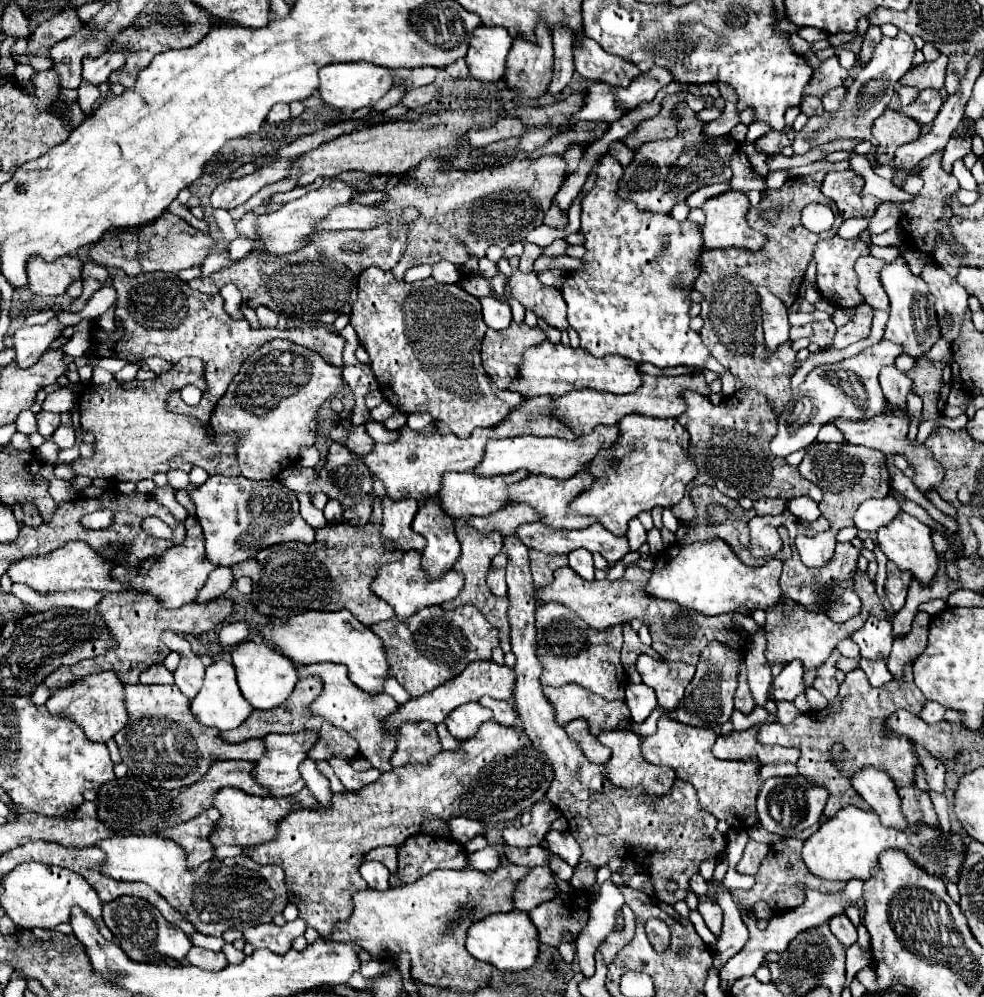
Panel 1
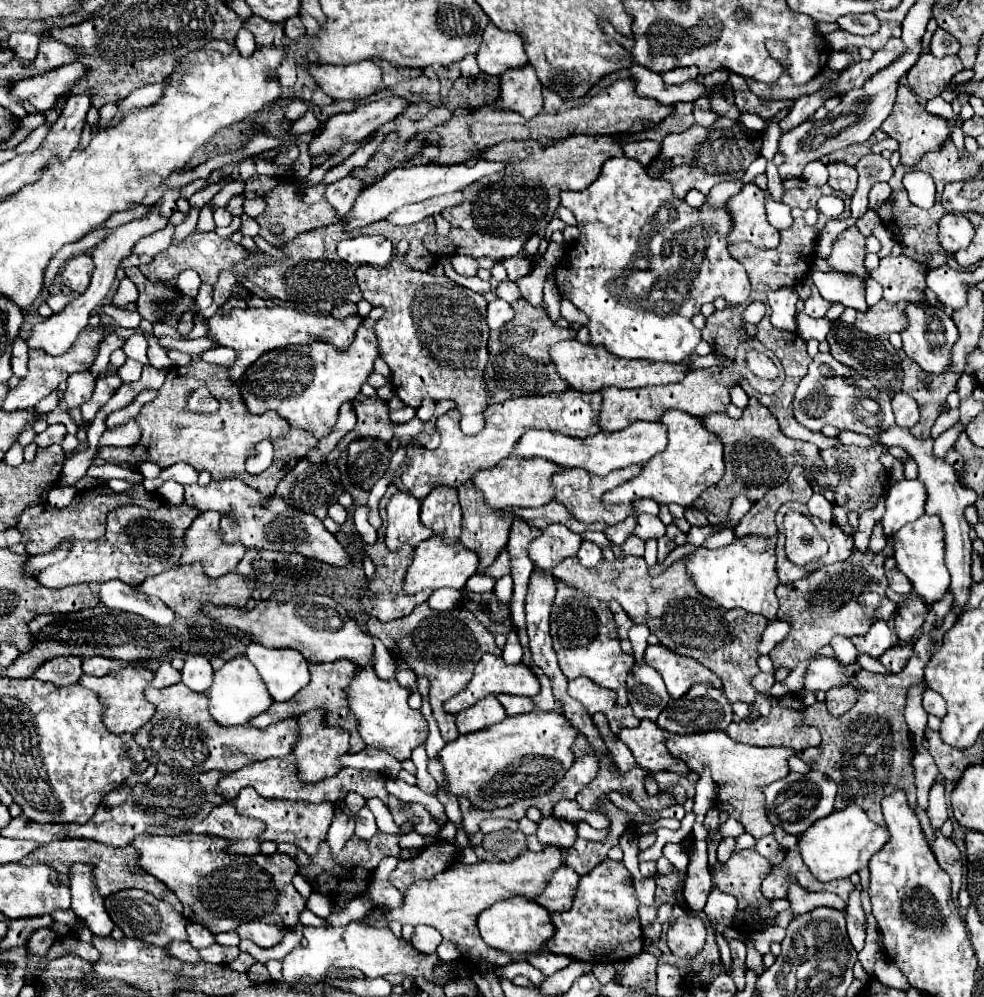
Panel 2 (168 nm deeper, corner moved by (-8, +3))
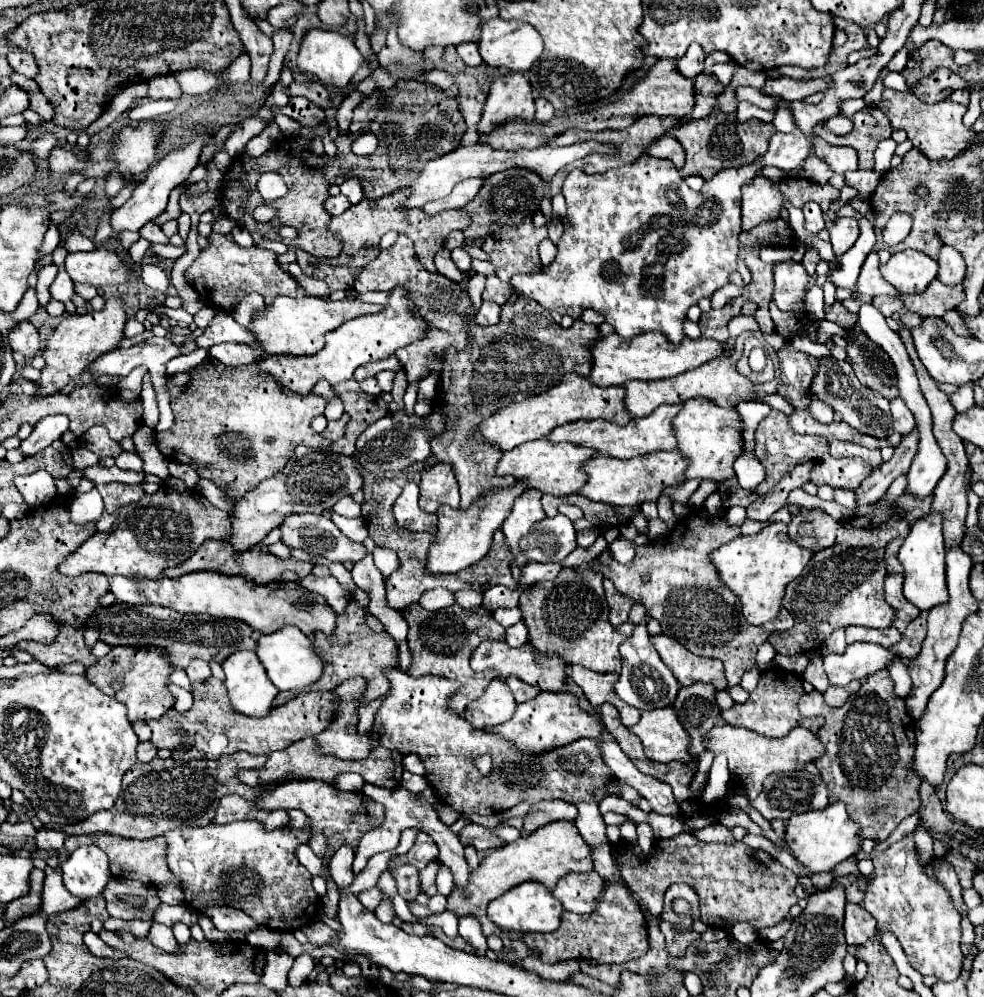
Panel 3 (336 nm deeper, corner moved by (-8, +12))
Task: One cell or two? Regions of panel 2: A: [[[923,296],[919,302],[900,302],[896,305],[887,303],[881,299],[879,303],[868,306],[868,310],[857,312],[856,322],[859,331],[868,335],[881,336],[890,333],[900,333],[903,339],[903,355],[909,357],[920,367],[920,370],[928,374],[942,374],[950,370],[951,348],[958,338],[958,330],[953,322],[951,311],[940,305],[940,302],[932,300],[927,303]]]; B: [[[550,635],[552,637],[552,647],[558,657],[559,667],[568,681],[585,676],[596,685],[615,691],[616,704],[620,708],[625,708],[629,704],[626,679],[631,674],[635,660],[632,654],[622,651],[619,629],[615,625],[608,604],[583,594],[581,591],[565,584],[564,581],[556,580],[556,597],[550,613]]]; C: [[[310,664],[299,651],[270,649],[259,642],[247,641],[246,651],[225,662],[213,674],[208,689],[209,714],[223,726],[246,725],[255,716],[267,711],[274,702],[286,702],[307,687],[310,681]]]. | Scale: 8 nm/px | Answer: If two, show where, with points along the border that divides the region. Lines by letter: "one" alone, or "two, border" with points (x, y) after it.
A: two, border (908, 302), (903, 311), (906, 323), (899, 332)
B: one
C: two, border (244, 653), (244, 656), (256, 668), (273, 702)

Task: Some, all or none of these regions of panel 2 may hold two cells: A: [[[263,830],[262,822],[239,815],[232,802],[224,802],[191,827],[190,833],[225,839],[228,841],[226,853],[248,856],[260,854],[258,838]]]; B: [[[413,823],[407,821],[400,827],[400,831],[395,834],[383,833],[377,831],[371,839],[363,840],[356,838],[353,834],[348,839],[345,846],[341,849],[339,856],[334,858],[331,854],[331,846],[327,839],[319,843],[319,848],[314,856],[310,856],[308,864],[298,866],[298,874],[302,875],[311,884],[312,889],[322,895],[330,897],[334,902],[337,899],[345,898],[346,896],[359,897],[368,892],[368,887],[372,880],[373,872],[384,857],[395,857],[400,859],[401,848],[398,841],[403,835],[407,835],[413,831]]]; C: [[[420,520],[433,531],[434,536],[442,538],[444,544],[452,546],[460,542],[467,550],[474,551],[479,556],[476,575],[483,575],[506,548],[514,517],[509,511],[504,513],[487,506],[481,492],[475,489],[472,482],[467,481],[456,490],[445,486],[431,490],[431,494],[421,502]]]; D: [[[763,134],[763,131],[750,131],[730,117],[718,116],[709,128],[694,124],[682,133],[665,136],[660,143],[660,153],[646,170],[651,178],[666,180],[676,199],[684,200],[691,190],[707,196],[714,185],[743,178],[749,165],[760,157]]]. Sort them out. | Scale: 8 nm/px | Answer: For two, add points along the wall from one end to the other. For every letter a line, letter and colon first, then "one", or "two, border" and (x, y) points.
A: one
B: one
C: two, border (456, 490), (461, 509), (460, 541)
D: one

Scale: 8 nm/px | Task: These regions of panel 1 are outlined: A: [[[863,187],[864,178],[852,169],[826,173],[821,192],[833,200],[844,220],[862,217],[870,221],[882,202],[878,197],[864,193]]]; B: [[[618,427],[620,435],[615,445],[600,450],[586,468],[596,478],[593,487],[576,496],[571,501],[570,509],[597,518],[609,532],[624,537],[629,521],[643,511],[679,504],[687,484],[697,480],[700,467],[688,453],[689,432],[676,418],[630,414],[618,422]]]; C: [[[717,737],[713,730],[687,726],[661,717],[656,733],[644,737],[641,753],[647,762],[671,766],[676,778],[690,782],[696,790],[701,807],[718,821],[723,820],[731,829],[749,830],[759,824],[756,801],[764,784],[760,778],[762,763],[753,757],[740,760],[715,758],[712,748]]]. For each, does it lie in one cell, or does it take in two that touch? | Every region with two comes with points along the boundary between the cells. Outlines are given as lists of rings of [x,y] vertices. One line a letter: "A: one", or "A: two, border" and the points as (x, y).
A: one
B: one
C: one

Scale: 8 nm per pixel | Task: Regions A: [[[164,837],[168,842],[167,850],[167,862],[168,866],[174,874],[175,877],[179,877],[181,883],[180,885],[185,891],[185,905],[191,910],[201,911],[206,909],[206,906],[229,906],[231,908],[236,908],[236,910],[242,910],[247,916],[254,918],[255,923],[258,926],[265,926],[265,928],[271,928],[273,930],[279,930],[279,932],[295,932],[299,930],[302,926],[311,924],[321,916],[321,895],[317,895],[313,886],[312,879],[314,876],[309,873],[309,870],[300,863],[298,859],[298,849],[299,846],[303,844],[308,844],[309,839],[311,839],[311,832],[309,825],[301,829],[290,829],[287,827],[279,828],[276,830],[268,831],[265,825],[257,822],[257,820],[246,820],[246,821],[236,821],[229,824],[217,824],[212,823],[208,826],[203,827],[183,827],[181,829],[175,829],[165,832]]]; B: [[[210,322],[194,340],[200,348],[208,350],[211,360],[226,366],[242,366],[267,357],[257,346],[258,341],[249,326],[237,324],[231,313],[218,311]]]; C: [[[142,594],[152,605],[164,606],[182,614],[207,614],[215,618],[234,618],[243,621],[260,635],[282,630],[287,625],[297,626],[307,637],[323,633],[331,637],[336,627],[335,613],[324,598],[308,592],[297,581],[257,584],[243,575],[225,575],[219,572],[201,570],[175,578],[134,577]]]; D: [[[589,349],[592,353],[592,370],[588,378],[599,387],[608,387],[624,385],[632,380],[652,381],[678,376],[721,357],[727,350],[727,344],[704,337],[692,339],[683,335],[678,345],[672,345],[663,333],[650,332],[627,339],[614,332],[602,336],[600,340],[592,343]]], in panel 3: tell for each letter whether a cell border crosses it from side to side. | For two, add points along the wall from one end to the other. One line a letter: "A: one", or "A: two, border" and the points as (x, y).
A: one
B: two, border (256, 346), (224, 342), (213, 345), (208, 351)
C: one
D: one

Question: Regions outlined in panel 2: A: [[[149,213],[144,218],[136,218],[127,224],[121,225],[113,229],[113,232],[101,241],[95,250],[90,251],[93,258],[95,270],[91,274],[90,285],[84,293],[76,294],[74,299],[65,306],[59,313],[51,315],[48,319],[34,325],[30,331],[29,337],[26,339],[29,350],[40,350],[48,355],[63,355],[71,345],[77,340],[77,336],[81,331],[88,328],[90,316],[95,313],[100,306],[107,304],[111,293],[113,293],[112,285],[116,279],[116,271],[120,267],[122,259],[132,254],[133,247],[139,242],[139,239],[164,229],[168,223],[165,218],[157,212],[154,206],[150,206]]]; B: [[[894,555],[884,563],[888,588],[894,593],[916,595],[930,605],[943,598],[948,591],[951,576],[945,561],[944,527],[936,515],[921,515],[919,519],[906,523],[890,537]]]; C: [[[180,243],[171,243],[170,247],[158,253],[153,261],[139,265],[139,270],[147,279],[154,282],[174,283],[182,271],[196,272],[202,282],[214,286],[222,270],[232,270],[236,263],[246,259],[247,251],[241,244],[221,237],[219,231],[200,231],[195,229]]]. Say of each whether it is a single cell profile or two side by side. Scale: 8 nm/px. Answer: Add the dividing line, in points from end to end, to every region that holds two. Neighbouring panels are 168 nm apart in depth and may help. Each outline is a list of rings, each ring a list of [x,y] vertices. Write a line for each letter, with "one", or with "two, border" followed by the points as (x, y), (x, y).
A: one
B: two, border (892, 555), (896, 568), (908, 579), (913, 594)
C: one

